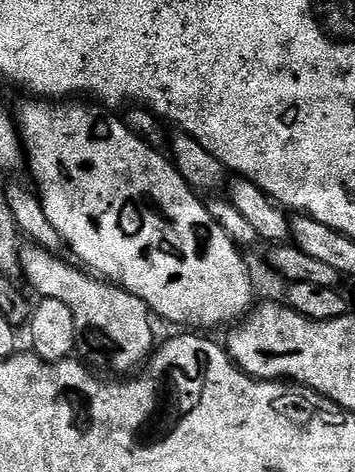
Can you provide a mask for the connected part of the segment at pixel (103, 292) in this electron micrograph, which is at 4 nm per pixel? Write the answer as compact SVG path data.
M28 245L20 252L20 271L40 299L62 301L62 305L67 305L70 313L74 313L76 351L89 368L101 367L104 371L112 371L108 373L116 377L135 372L154 350L154 319L148 306L124 287L117 287L79 266L71 267L60 258L64 257L45 247Z

